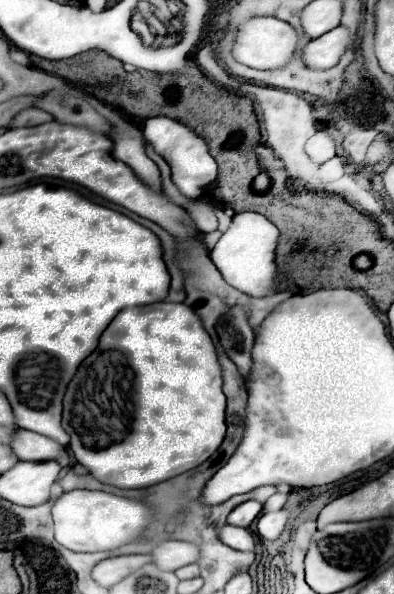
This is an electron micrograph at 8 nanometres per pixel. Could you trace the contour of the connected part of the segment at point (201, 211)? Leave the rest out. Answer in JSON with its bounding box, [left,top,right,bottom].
[186,200,218,234]

